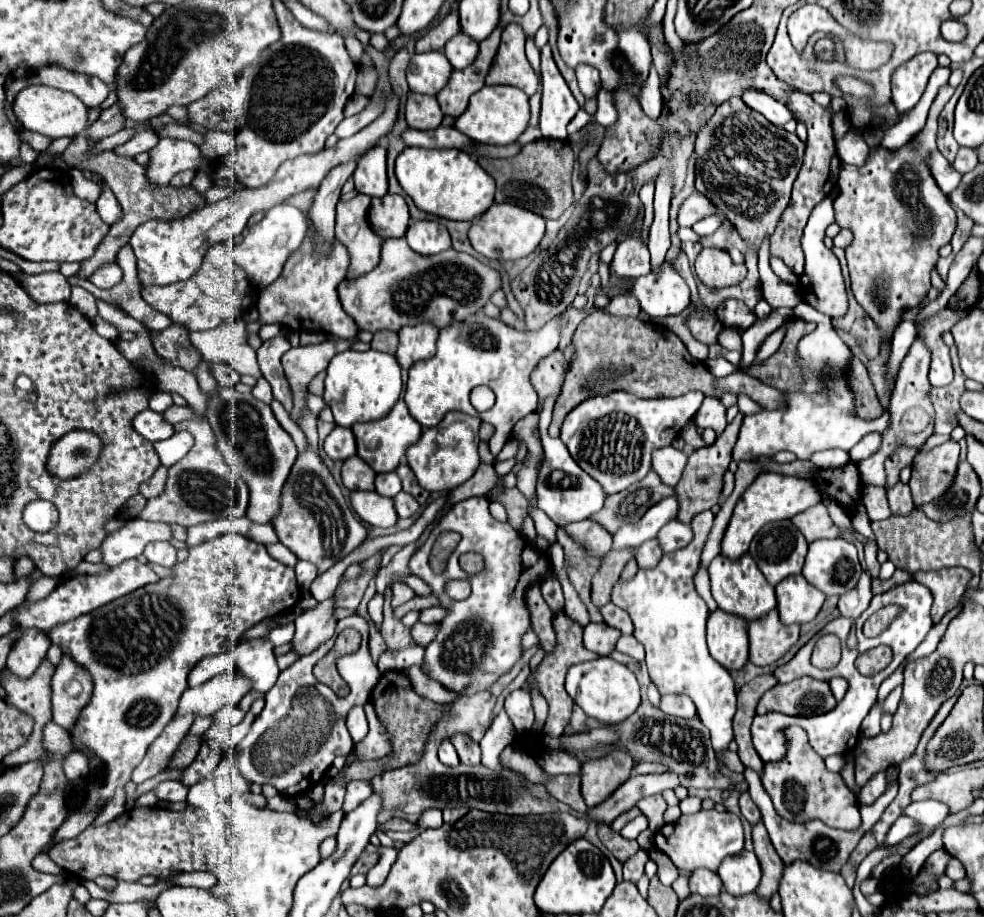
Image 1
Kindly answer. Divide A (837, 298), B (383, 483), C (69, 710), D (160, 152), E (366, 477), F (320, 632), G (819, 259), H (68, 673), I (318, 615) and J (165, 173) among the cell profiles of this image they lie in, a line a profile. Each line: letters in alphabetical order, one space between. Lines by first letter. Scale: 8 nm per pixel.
A G
B
C H
D J
E
F I

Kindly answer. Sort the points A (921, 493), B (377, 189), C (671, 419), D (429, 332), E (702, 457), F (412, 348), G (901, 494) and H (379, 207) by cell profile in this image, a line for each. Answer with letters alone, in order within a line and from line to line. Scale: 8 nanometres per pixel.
A
B
C
D F
E
G
H

